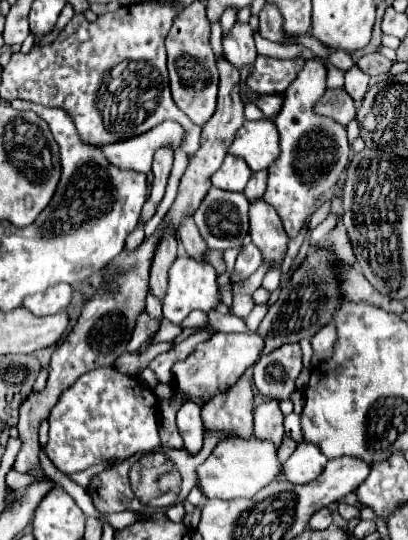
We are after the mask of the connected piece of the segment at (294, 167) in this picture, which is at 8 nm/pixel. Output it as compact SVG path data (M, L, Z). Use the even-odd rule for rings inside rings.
M319 58L305 60L301 72L285 90L283 108L275 118L281 152L277 160L269 166L269 184L263 198L277 210L289 236L299 234L299 230L305 226L307 216L313 212L317 198L333 188L349 162L347 130L341 124L335 124L331 118L313 114L313 104L327 90L325 80L325 64Z

